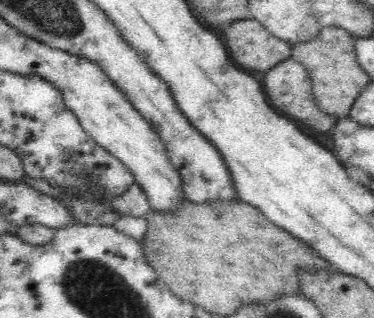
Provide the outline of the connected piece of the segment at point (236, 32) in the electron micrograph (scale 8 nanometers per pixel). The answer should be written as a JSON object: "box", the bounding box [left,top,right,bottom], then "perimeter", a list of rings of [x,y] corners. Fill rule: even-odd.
{"box":[222,20,293,72],"perimeter":[[[258,20],[231,21],[222,28],[229,56],[245,70],[265,72],[292,56],[293,44],[275,38]]]}

